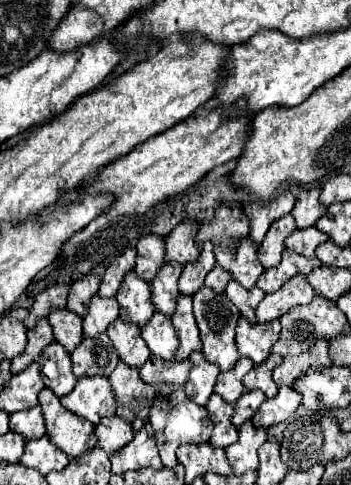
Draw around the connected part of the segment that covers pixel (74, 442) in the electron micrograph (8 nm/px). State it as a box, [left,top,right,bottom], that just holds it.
[39,388,97,458]

